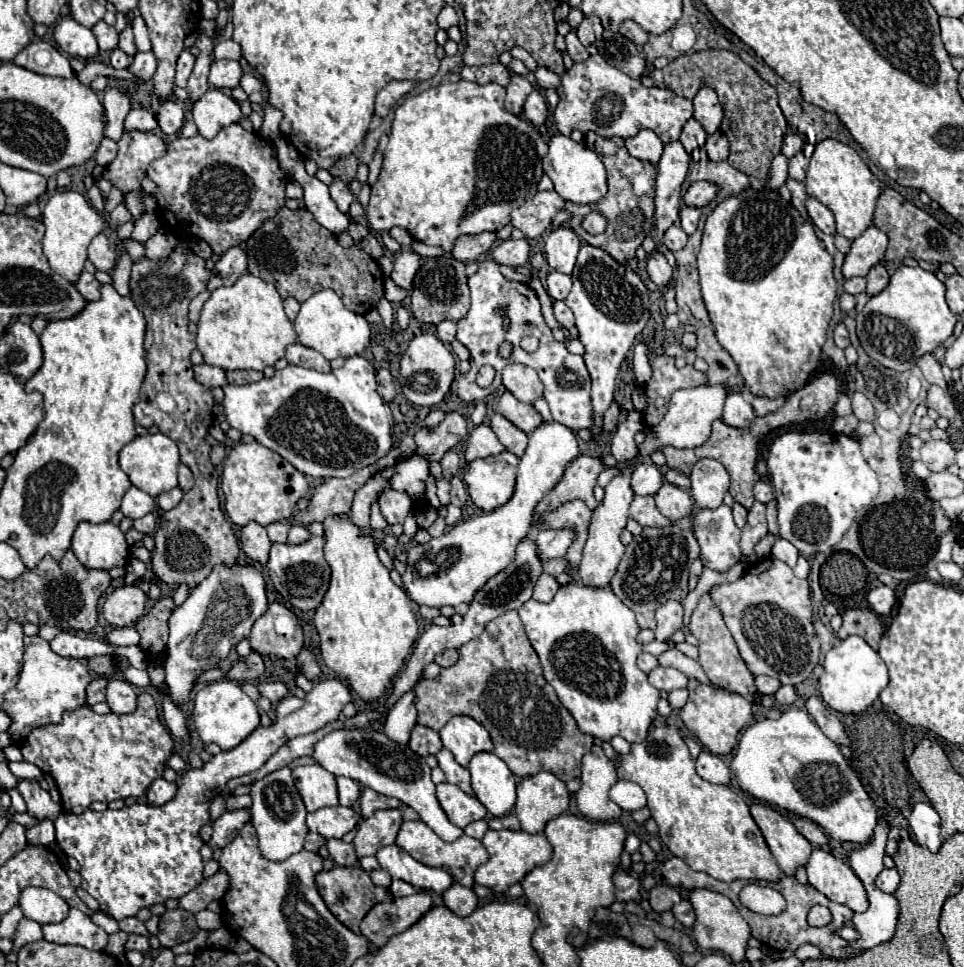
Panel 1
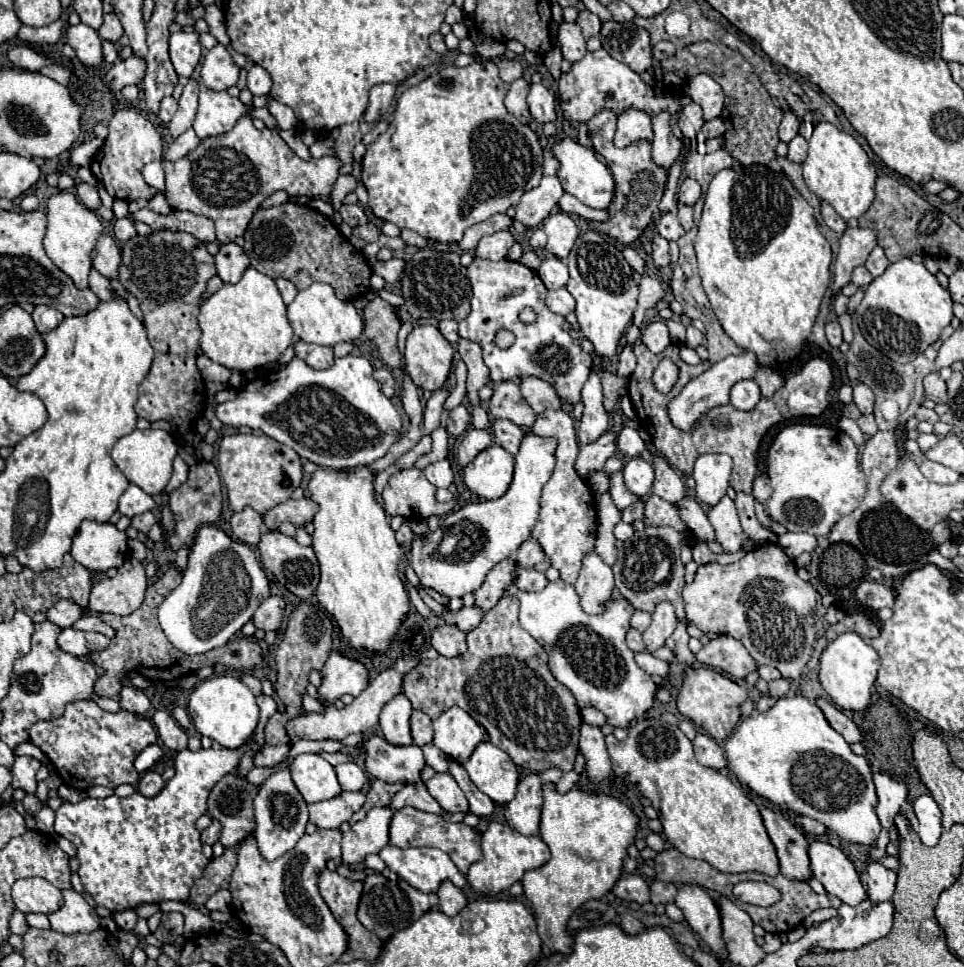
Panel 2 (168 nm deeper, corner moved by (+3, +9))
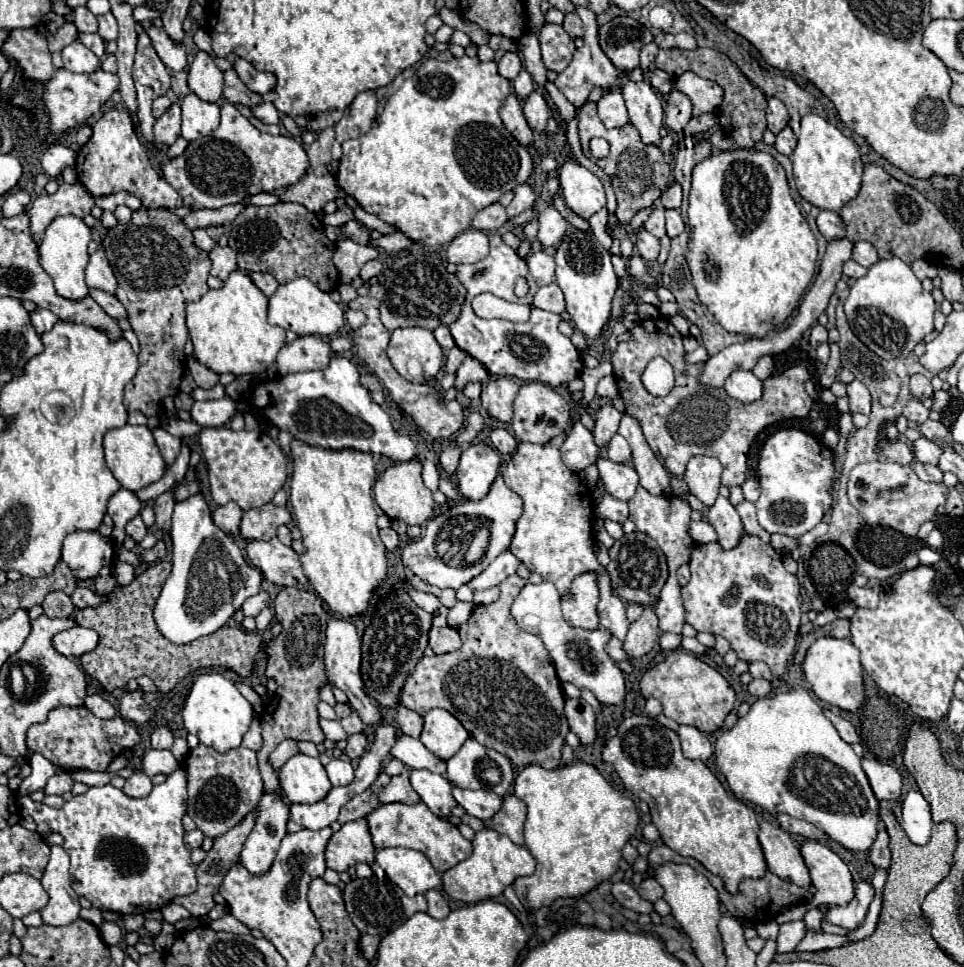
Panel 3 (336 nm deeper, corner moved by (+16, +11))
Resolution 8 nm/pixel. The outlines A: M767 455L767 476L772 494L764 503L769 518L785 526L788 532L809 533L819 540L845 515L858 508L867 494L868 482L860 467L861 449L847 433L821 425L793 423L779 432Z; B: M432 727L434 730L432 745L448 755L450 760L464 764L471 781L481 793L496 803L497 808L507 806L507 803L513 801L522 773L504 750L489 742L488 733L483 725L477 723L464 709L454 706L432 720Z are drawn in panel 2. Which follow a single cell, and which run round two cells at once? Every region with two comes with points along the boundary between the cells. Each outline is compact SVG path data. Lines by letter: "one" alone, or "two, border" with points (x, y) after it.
A: one
B: two, border (488, 740), (482, 741), (472, 751), (464, 764)

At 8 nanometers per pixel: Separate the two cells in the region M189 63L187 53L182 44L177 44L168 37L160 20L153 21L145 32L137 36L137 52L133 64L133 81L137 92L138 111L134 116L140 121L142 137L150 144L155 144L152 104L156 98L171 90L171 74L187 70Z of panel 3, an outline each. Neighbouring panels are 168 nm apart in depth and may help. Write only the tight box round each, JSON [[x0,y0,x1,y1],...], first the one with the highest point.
[[145,20,189,72],[133,32,171,144]]

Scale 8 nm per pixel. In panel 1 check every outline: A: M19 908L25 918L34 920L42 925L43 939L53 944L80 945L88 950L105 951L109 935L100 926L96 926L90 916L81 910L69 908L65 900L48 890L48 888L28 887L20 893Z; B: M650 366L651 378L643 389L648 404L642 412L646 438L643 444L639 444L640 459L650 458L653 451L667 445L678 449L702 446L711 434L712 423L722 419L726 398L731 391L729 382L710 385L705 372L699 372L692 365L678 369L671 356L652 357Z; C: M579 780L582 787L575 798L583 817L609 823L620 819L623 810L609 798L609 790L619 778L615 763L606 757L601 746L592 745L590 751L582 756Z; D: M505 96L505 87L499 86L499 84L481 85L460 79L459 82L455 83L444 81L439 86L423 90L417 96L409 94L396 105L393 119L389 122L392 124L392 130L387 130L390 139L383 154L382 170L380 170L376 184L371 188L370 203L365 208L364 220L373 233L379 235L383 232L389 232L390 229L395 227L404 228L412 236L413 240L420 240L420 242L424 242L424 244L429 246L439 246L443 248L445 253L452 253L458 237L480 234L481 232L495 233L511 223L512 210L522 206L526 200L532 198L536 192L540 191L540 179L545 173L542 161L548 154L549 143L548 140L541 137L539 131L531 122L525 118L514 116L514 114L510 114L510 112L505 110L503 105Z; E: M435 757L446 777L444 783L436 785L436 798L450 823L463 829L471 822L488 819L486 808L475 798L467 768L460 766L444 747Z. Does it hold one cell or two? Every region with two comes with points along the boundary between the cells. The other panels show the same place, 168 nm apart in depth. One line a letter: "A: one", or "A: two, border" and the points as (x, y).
A: two, border (70, 908), (64, 919), (42, 925)
B: two, border (708, 384), (677, 389), (670, 396), (662, 419), (656, 425), (646, 428)
C: one
D: one
E: two, border (446, 781), (457, 785), (474, 797)

